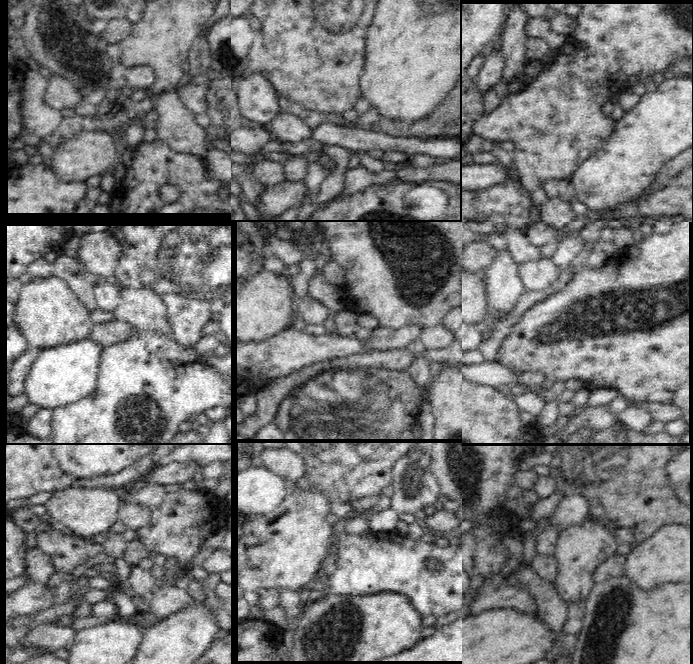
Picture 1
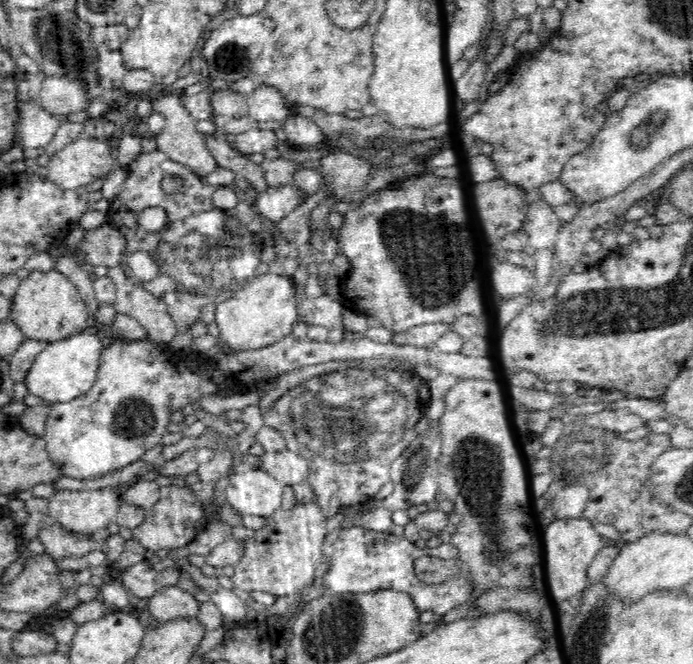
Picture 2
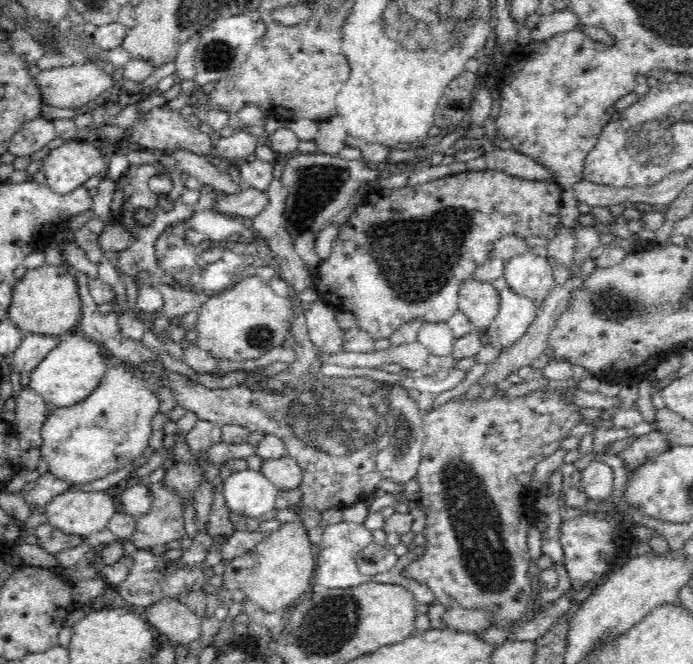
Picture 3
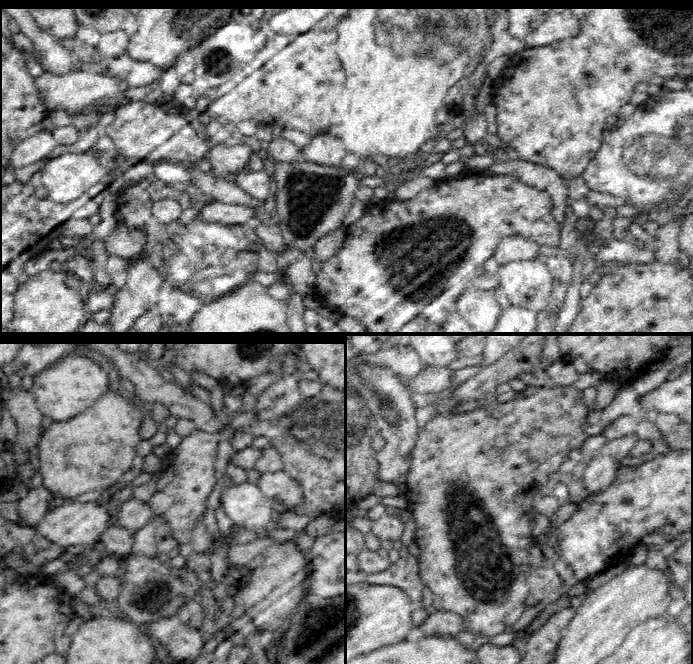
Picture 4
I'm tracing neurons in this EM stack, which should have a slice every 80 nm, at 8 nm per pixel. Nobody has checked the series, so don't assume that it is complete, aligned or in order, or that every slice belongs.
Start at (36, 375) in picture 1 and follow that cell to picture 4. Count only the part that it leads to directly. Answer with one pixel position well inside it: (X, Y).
(76, 382)

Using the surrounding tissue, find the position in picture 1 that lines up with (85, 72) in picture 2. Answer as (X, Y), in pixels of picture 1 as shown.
(88, 65)

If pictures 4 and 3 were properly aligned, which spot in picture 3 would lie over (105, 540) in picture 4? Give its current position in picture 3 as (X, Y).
(108, 529)

